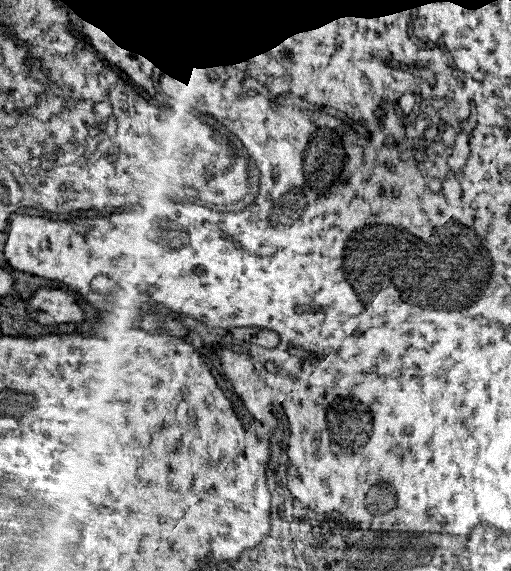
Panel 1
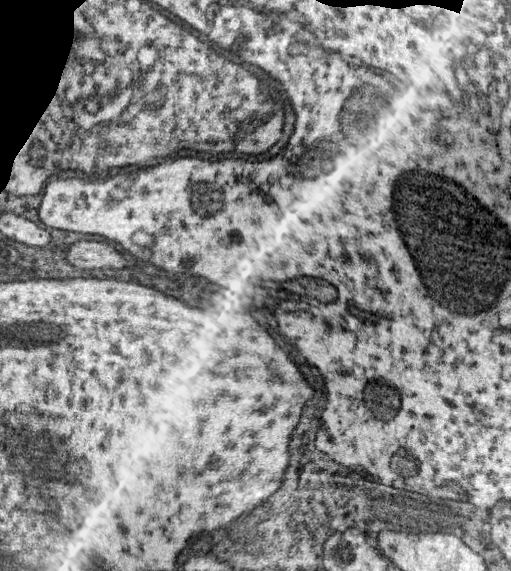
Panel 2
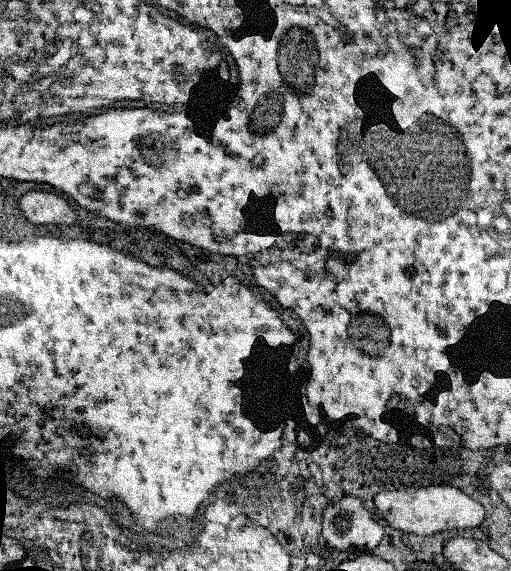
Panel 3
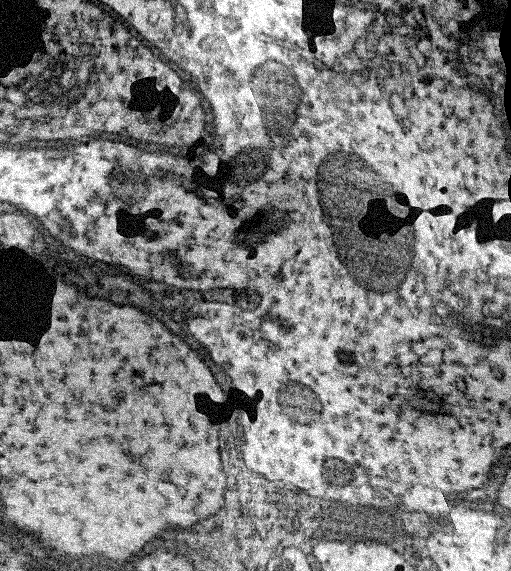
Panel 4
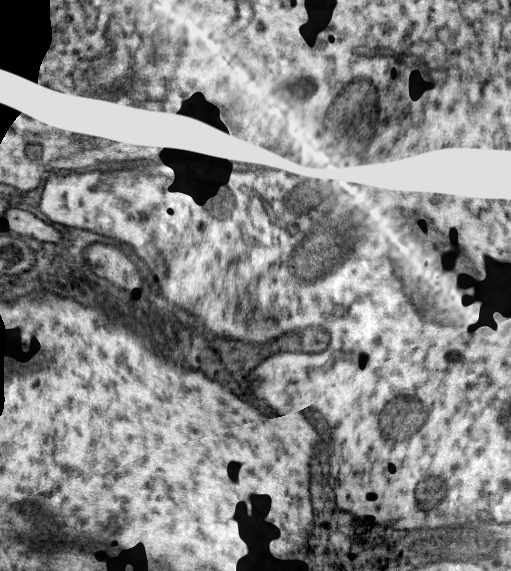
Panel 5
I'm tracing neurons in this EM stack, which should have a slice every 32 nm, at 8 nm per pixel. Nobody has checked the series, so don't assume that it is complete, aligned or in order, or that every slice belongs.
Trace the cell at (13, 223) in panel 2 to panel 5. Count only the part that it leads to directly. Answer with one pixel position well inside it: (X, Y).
(24, 222)

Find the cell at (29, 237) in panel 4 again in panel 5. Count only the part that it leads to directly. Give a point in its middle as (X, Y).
(111, 264)

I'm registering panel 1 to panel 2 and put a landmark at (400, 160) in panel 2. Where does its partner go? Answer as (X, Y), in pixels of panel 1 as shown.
(352, 222)

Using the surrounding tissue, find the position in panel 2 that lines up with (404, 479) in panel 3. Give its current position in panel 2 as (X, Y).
(408, 522)

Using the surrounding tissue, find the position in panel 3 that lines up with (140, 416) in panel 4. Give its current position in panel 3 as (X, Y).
(208, 364)

